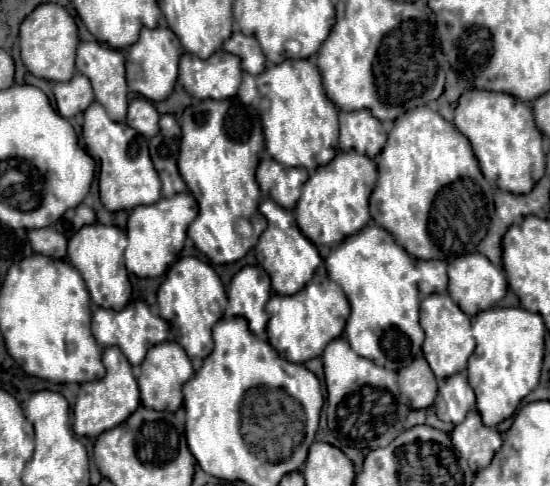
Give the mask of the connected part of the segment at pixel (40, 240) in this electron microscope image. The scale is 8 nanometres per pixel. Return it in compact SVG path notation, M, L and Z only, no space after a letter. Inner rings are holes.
M52 226L42 230L30 230L28 240L36 254L44 254L50 258L66 256L66 238L60 232L56 232Z

